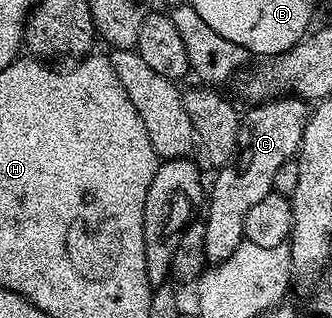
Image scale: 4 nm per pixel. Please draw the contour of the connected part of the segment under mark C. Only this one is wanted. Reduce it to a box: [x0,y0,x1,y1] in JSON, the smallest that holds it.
[204,94,309,263]

